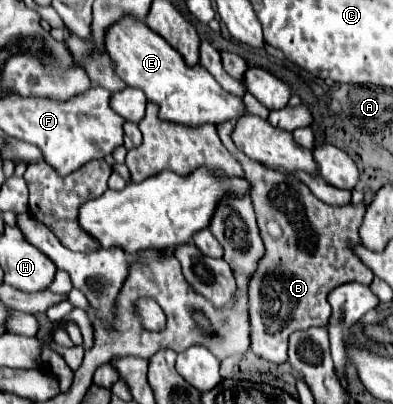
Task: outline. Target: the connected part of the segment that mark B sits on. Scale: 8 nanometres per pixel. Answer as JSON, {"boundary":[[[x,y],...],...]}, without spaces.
{"boundary":[[[231,123],[217,125],[223,145],[237,157],[245,177],[251,179],[251,199],[255,205],[257,225],[265,243],[265,257],[249,281],[251,313],[251,349],[257,357],[281,365],[287,361],[287,339],[297,329],[329,325],[327,295],[349,281],[371,283],[373,273],[353,255],[351,245],[359,243],[359,225],[367,205],[327,205],[319,201],[305,183],[291,175],[261,167],[245,157],[231,141]]]}

